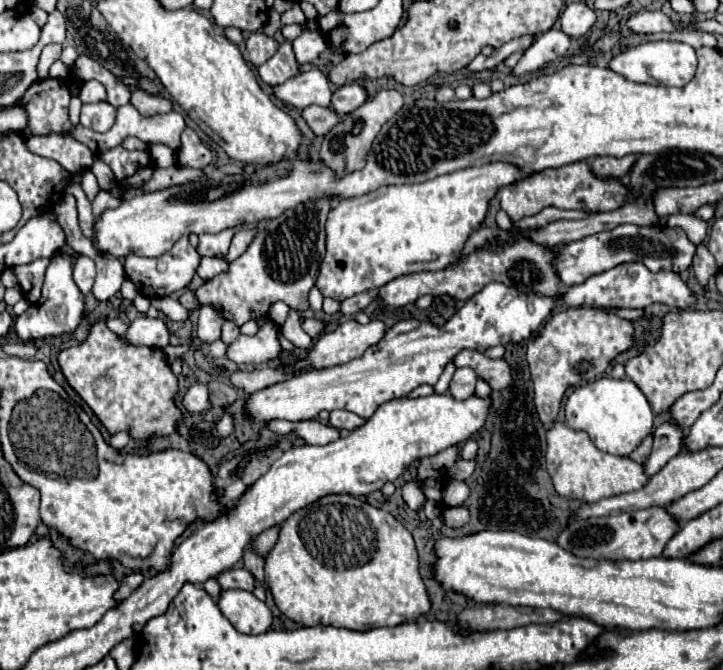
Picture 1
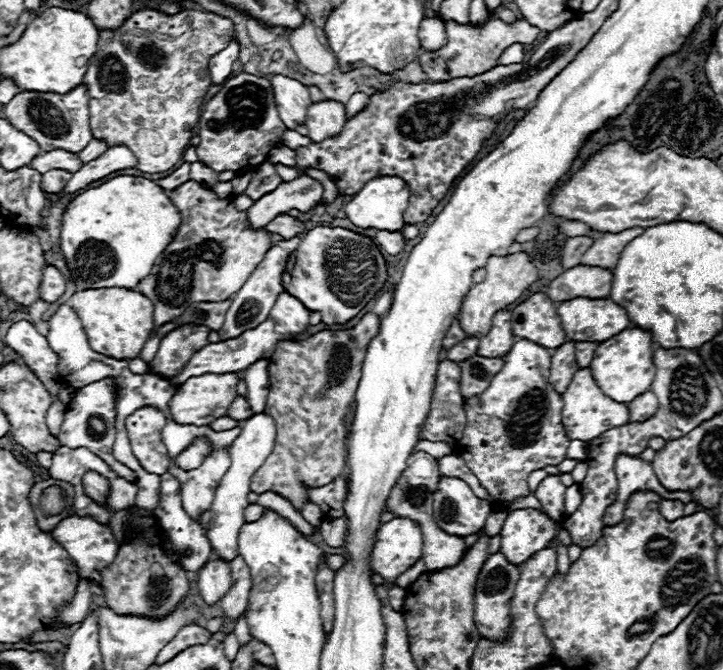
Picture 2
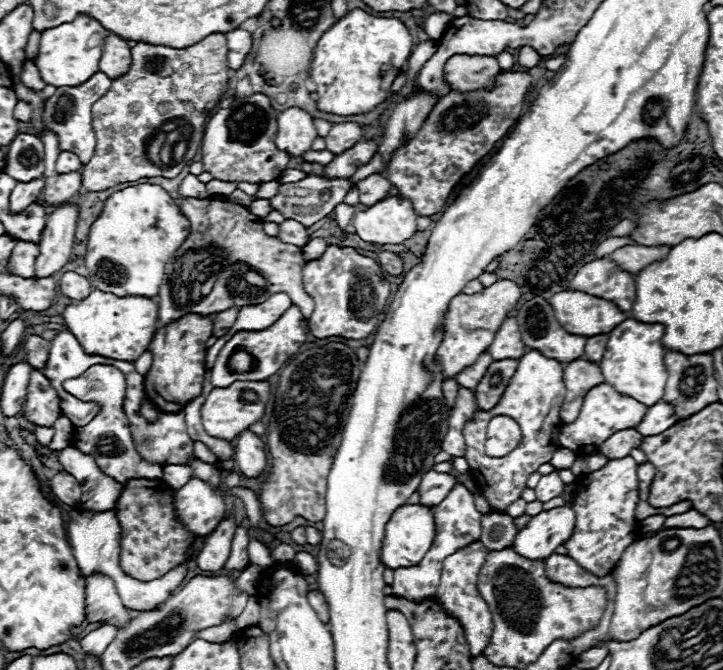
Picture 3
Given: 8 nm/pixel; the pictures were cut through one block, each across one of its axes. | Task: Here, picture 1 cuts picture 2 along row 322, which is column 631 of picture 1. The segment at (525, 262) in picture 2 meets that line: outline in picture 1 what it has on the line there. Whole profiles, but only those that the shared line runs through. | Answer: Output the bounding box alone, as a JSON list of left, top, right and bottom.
[546,422,648,502]

